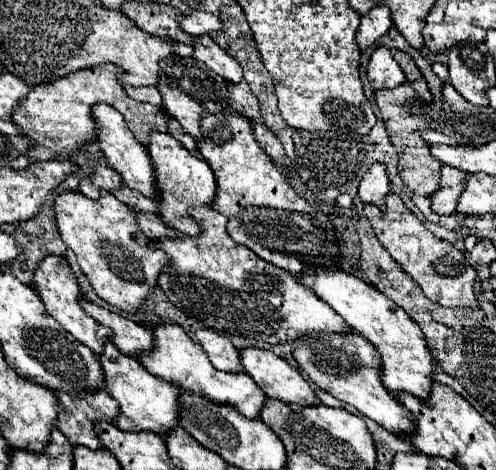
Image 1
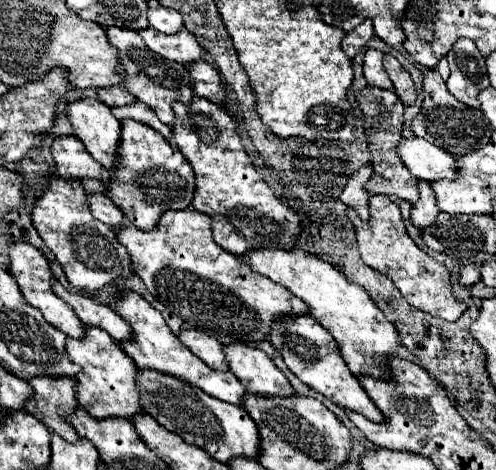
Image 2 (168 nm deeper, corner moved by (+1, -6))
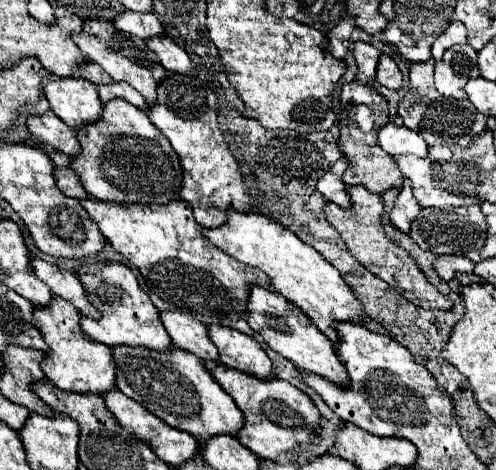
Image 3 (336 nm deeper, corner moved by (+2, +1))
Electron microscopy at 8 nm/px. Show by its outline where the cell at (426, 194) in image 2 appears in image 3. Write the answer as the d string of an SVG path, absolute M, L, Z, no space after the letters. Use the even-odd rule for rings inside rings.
M403 181L399 195L397 195L397 201L395 201L395 207L389 213L389 223L395 229L399 229L401 233L409 233L409 227L411 227L411 223L419 211L421 211L421 207L413 197L411 181Z

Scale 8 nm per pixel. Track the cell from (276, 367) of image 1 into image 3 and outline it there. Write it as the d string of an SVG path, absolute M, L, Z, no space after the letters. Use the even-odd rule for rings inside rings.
M215 323L209 325L207 331L209 339L219 349L219 361L223 365L261 379L271 379L271 361L253 337Z

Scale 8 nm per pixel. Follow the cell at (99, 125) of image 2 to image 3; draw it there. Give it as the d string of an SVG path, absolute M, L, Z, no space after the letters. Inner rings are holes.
M81 77L49 79L43 83L51 111L69 127L81 127L95 121L103 113L97 87Z

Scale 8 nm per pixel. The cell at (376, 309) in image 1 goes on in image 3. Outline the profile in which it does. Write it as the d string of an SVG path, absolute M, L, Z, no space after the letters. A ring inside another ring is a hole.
M233 209L227 211L229 217L223 225L215 229L201 229L213 245L217 245L221 251L235 257L237 261L267 273L271 289L275 293L281 293L295 307L299 307L311 319L311 323L333 343L337 343L335 329L331 329L333 321L361 323L361 319L365 317L361 303L355 299L353 291L345 285L339 271L329 261L325 261L315 249L305 245L295 233L283 229L279 223L271 221L259 211L249 211L249 213L241 213Z

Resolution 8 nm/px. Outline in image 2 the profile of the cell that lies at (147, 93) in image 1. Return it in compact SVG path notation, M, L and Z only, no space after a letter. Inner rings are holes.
M114 86L114 88L100 88L98 90L98 98L104 100L110 108L112 106L128 106L132 102L138 102L138 98L134 94L130 94L124 86Z

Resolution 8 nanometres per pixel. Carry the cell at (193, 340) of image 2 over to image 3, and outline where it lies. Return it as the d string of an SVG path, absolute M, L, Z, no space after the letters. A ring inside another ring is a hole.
M161 311L159 317L173 345L197 355L199 359L213 359L213 361L219 359L217 347L209 341L207 327L203 323L199 323L197 319L189 315L177 313L177 311Z

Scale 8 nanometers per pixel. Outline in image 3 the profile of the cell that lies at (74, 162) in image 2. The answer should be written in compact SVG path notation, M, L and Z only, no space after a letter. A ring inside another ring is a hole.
M45 111L41 115L29 115L27 127L41 141L49 143L57 151L63 151L65 155L77 155L81 151L73 129L67 123L63 123L53 111Z

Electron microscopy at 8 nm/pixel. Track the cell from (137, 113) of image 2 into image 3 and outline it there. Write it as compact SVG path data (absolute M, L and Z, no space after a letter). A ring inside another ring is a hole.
M109 83L109 85L97 85L97 93L99 93L99 99L105 103L107 99L115 99L115 97L121 97L125 101L129 101L131 105L139 107L141 111L147 109L147 101L127 83Z

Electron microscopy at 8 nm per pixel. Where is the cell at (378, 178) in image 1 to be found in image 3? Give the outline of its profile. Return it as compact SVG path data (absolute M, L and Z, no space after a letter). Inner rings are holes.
M341 157L327 169L327 173L315 185L317 193L321 193L327 201L333 201L335 205L339 205L343 209L347 209L351 205L349 195L347 195L347 185L343 185L343 181L341 181L341 175L345 169L347 169L347 159Z

